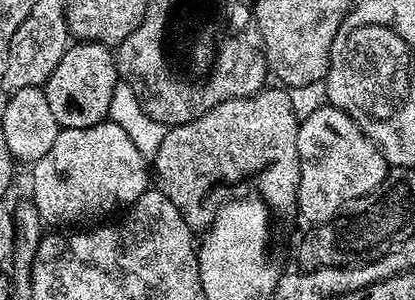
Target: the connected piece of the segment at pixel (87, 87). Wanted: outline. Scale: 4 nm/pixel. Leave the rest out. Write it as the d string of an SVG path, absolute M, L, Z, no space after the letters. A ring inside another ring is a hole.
M77 41L69 45L68 51L58 60L58 68L50 72L42 89L54 120L66 130L81 130L97 126L108 118L110 99L118 81L116 59L109 47L100 42Z

